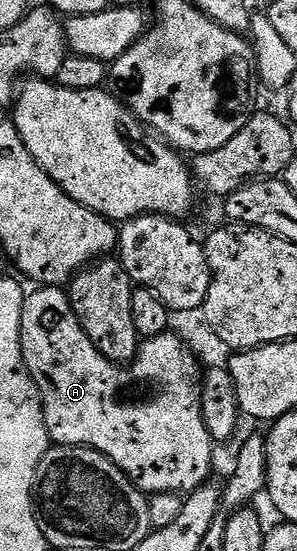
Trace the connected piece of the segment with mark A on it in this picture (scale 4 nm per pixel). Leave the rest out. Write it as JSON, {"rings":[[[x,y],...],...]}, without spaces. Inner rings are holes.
{"rings":[[[44,286],[35,288],[35,291],[28,293],[23,299],[23,311],[21,312],[21,348],[23,349],[23,362],[27,370],[31,373],[31,379],[37,384],[39,395],[43,401],[43,415],[47,431],[51,437],[52,443],[56,446],[87,446],[90,450],[101,452],[111,460],[114,466],[121,468],[125,476],[131,481],[138,490],[150,496],[153,494],[181,494],[188,495],[191,491],[203,485],[212,477],[211,474],[211,449],[213,443],[209,432],[205,428],[203,419],[203,399],[201,397],[201,363],[195,357],[193,352],[187,347],[178,336],[172,332],[162,334],[156,338],[146,339],[140,345],[135,359],[126,364],[116,364],[110,362],[85,336],[81,324],[71,307],[71,299],[66,289],[58,286]]]}

